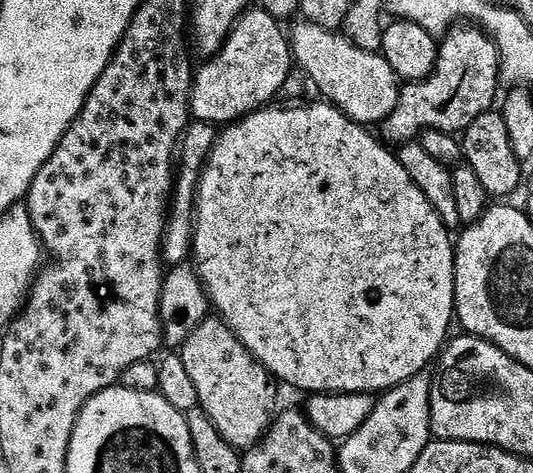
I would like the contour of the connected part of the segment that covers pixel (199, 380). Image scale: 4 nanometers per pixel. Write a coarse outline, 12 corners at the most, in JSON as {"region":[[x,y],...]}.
{"region":[[208,316],[181,357],[198,406],[240,452],[273,421],[272,375]]}

